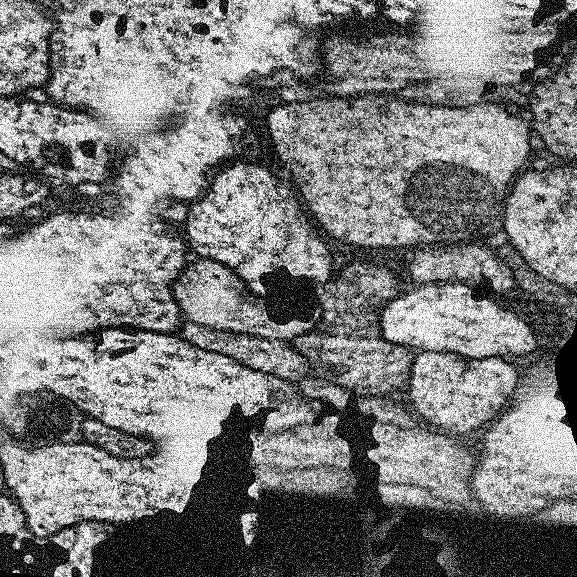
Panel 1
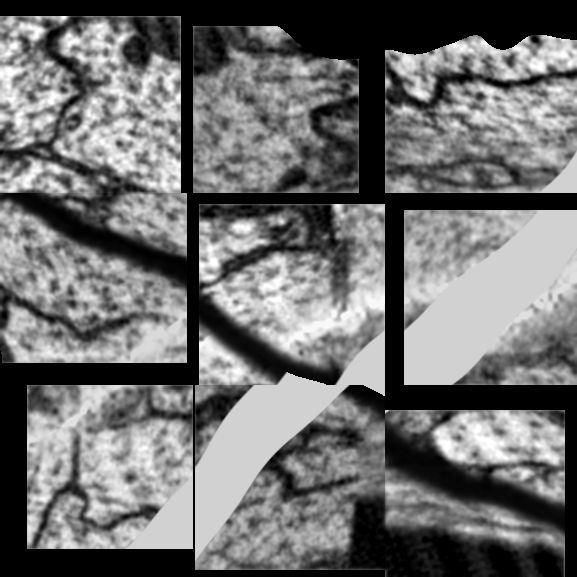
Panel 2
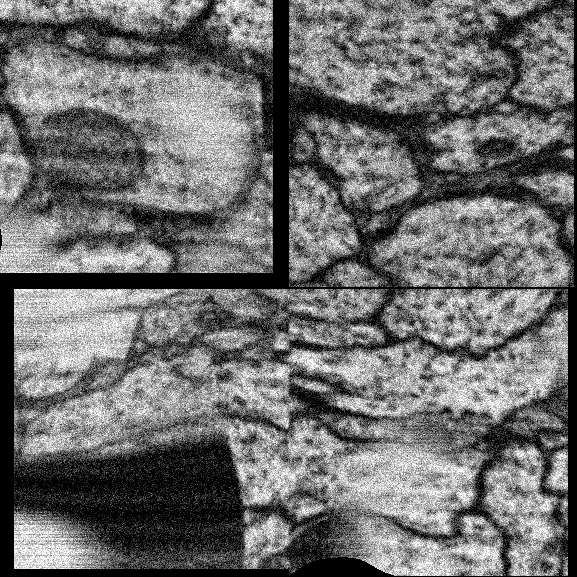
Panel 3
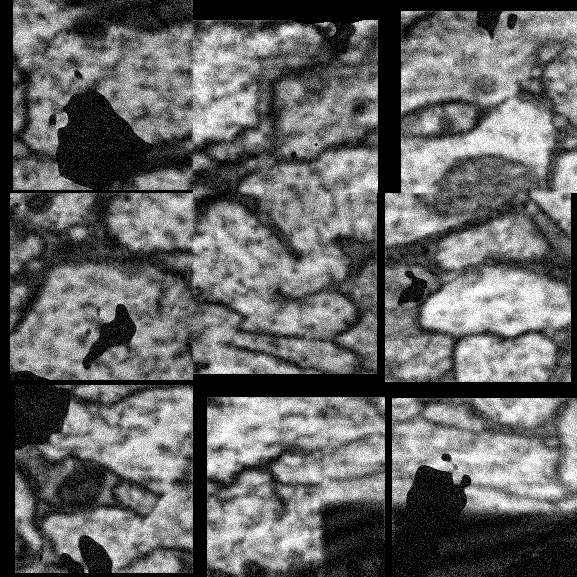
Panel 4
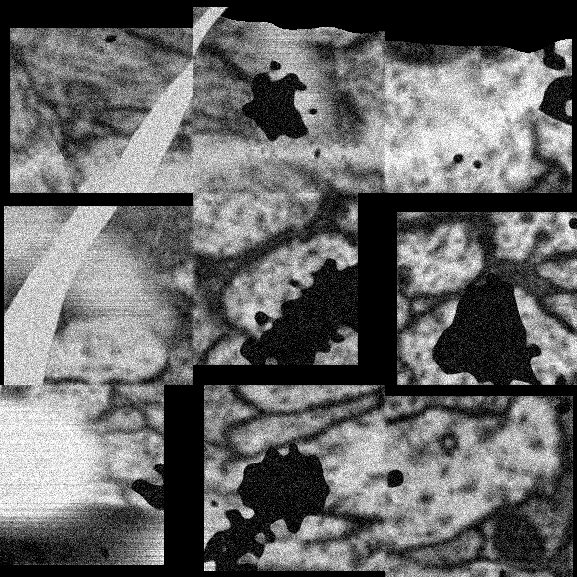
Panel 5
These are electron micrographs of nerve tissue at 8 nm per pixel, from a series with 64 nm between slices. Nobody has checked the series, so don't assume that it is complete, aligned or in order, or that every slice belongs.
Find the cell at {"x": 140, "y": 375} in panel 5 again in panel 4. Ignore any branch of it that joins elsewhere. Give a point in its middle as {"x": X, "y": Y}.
{"x": 489, "y": 300}

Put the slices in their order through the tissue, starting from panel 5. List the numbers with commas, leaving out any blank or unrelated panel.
5, 4, 1, 2, 3

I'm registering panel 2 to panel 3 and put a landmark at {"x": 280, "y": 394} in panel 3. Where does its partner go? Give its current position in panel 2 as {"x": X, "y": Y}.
{"x": 305, "y": 457}

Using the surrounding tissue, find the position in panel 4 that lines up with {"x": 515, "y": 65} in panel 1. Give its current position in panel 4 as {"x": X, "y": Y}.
{"x": 498, "y": 90}

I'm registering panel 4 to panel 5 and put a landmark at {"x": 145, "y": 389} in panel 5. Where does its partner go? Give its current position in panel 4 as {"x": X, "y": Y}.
{"x": 418, "y": 365}

